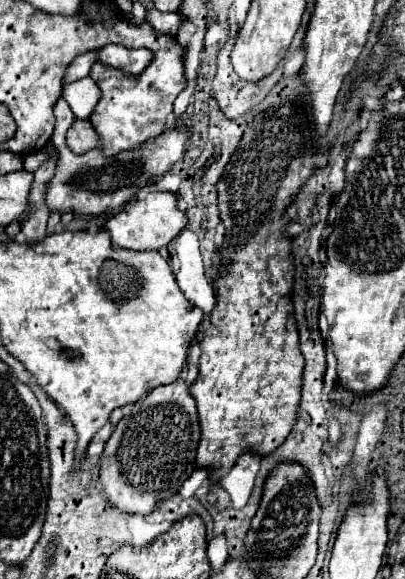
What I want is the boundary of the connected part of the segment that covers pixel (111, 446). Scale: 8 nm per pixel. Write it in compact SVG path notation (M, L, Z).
M182 379L170 385L154 387L132 413L114 427L100 465L100 483L106 501L124 513L152 513L158 501L166 501L178 493L182 483L196 469L196 447L200 441L200 425L196 401Z

